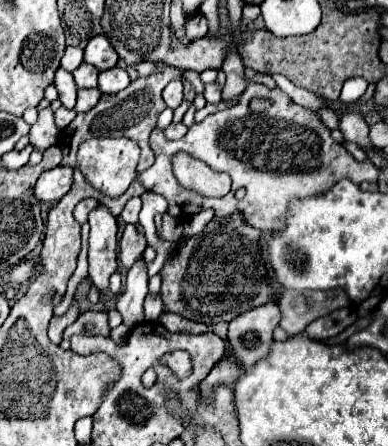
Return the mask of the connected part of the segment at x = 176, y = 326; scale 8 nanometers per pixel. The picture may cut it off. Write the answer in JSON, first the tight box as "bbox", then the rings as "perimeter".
{"bbox":[159,313,209,333],"perimeter":[[[177,313],[159,315],[159,323],[171,333],[201,333],[201,331],[209,331],[207,325],[197,323],[197,321],[189,321],[183,315],[177,315]]]}

